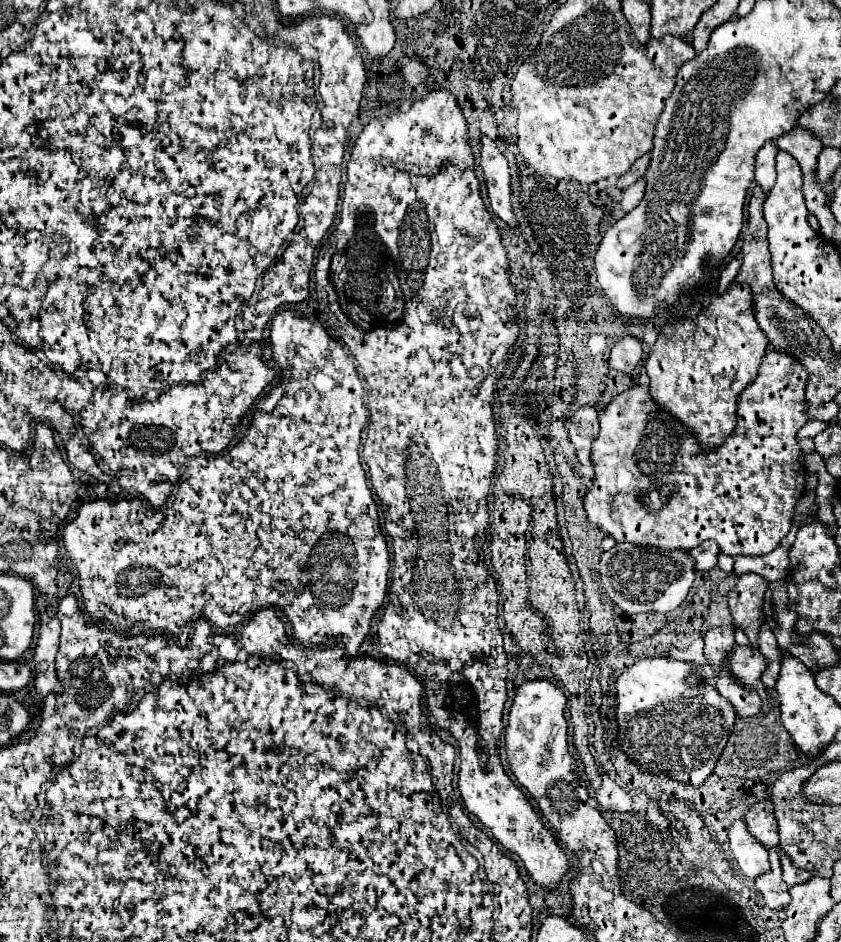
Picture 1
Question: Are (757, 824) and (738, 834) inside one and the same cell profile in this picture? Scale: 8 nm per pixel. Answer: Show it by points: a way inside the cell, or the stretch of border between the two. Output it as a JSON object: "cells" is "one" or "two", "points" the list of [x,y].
{"cells":"two","points":[[744,817],[748,831],[750,831],[750,833],[760,843],[762,843],[764,847],[767,847],[768,849]]}

